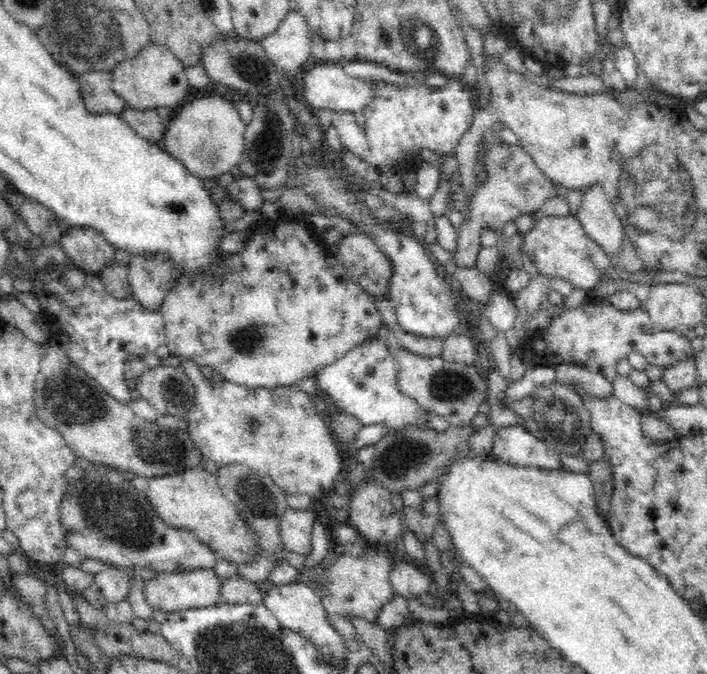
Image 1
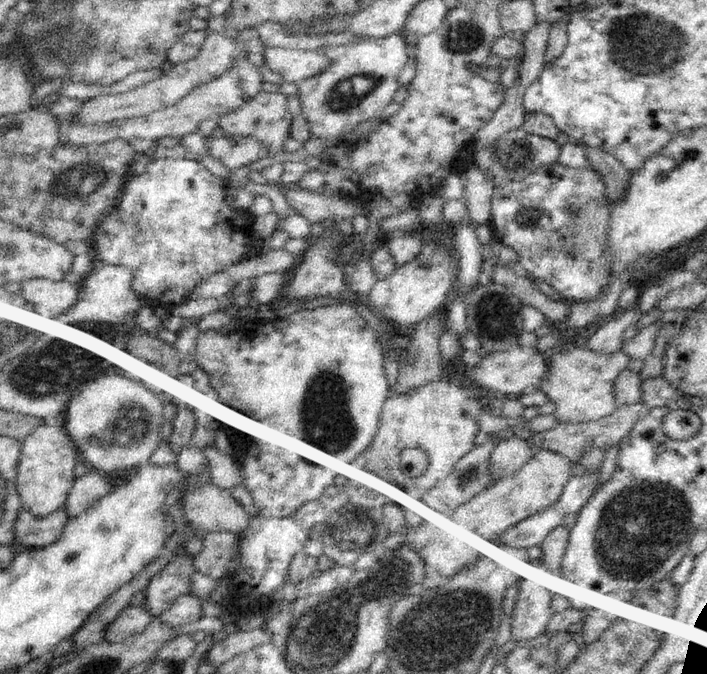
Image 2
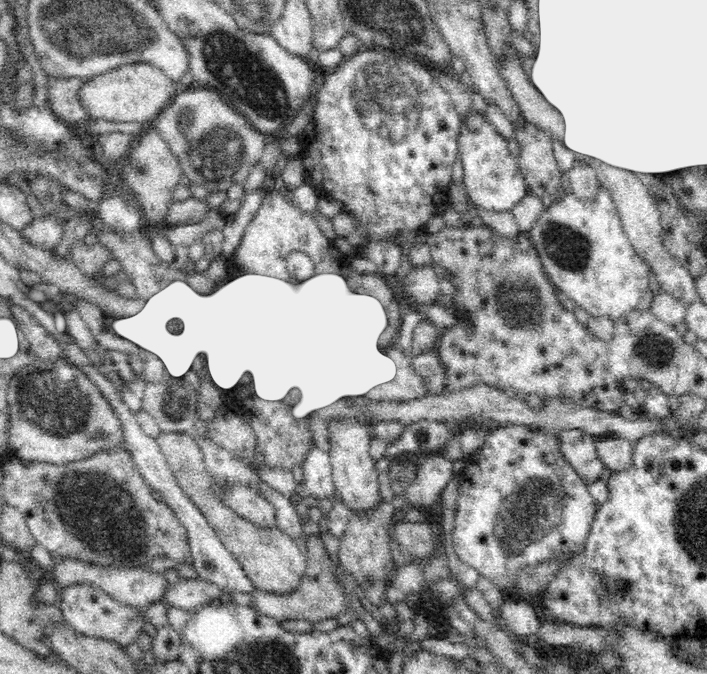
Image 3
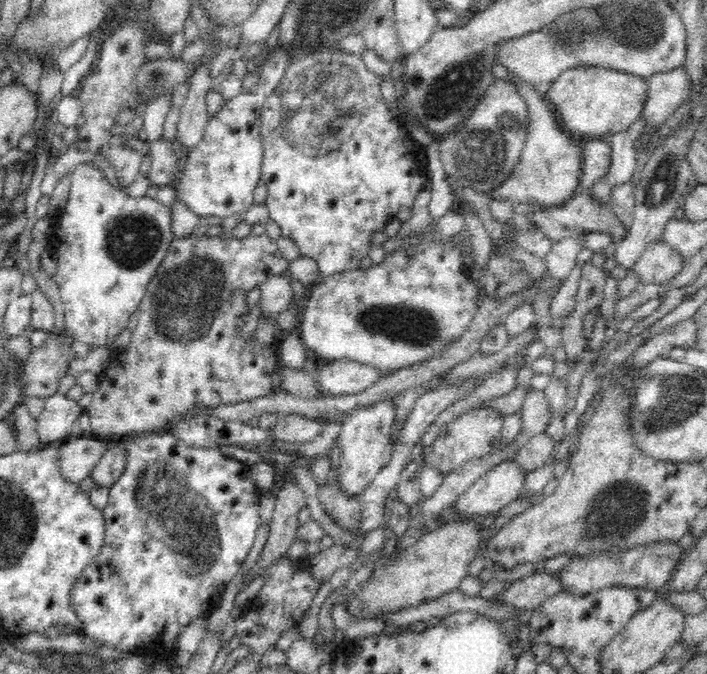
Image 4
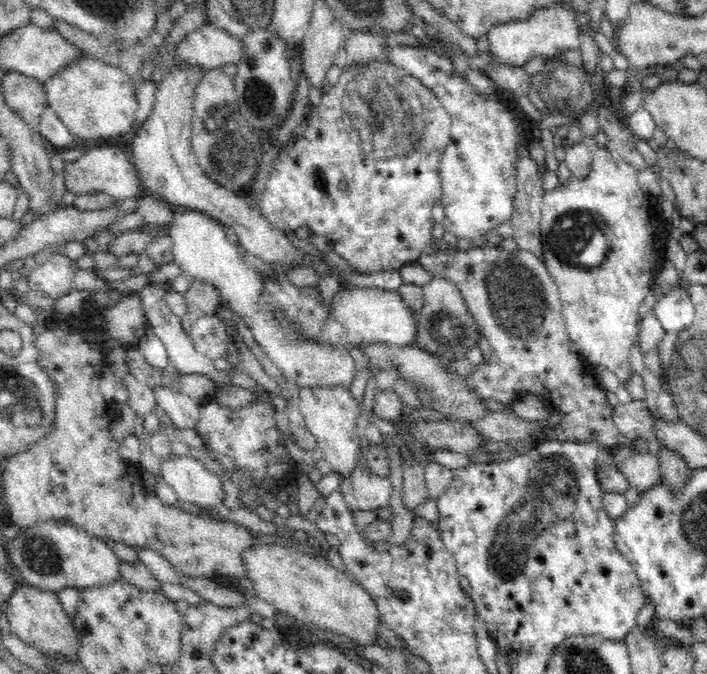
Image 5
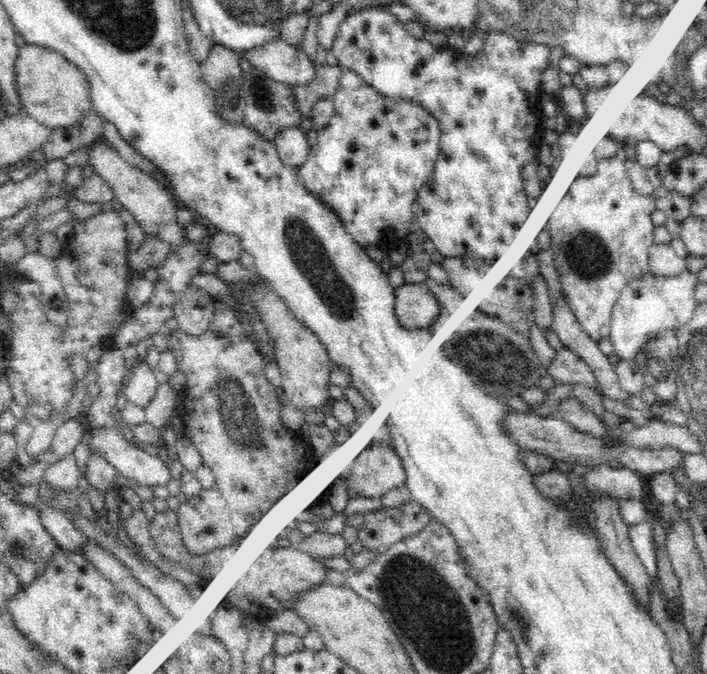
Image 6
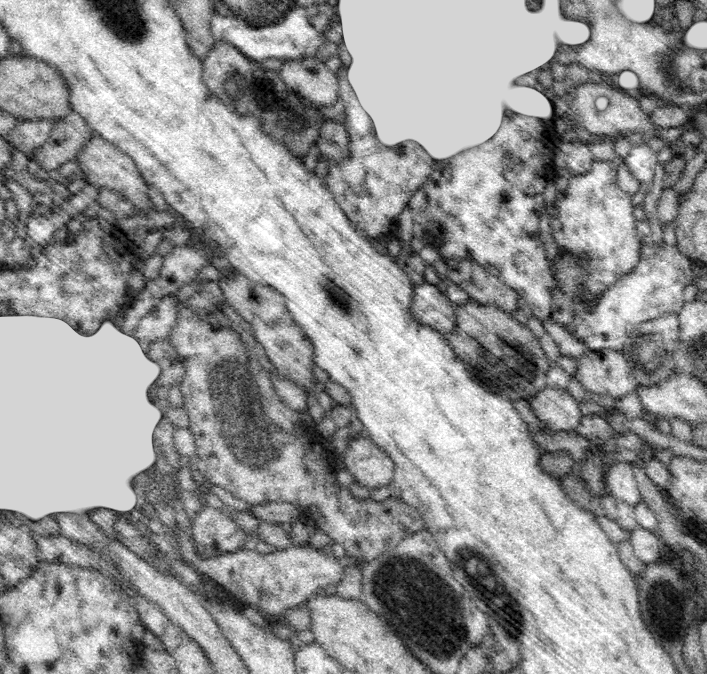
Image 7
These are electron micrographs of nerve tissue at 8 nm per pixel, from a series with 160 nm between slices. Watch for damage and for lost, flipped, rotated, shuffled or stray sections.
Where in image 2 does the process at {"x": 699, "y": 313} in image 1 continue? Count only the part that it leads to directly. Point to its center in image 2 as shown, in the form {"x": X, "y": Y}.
{"x": 427, "y": 15}

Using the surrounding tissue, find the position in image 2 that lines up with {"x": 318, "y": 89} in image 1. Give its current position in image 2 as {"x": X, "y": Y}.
{"x": 109, "y": 288}

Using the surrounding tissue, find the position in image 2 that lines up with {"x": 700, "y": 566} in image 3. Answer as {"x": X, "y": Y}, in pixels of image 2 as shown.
{"x": 681, "y": 76}

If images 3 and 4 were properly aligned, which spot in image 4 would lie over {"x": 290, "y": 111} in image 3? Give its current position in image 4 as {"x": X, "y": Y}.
{"x": 416, "y": 111}

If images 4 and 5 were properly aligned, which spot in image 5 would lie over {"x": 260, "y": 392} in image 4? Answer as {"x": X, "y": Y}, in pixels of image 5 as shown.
{"x": 446, "y": 392}

